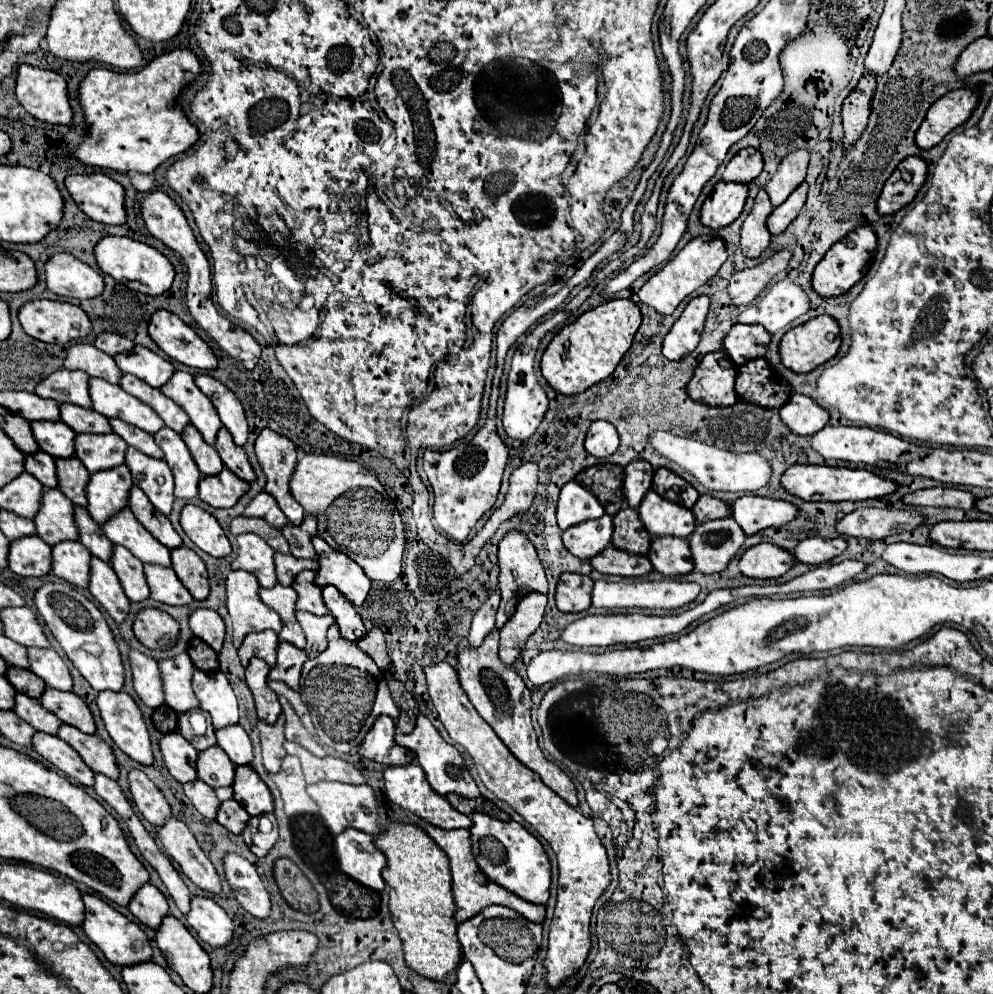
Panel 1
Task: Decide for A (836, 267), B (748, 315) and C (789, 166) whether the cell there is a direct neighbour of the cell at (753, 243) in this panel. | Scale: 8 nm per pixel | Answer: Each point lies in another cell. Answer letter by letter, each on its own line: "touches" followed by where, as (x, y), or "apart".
A: apart
B: apart
C: touches (768, 197)

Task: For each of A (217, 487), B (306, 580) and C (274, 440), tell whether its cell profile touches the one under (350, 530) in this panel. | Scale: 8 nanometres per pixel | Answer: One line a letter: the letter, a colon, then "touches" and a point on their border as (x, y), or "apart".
A: apart
B: apart
C: touches (290, 490)

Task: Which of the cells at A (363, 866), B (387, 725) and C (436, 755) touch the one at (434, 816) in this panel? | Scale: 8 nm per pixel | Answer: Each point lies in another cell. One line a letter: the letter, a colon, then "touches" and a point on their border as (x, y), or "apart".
A: apart
B: touches (401, 765)
C: touches (428, 780)

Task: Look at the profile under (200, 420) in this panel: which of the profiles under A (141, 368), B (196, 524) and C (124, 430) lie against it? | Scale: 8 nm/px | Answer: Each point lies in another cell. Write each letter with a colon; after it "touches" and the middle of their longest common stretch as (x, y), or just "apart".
A: touches (168, 380)
B: apart
C: apart

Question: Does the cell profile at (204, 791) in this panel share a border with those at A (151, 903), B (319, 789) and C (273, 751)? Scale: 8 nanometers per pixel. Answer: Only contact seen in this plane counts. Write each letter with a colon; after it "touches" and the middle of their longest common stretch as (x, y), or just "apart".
A: apart
B: apart
C: apart

